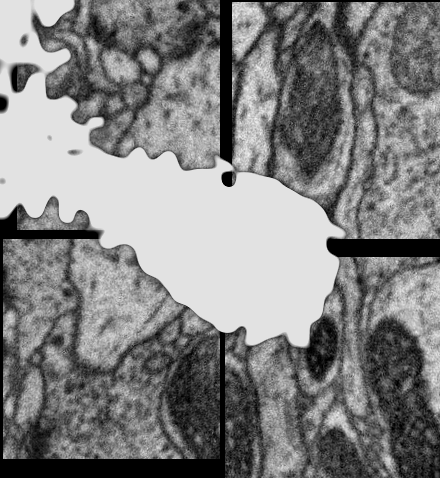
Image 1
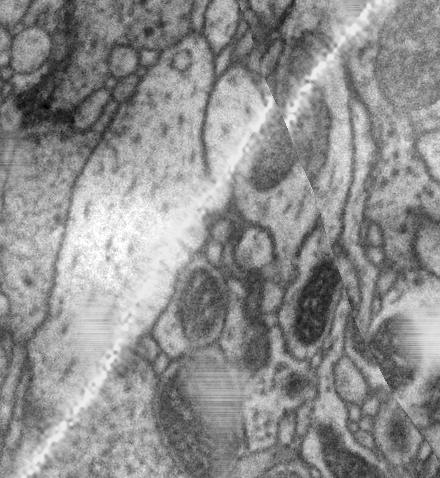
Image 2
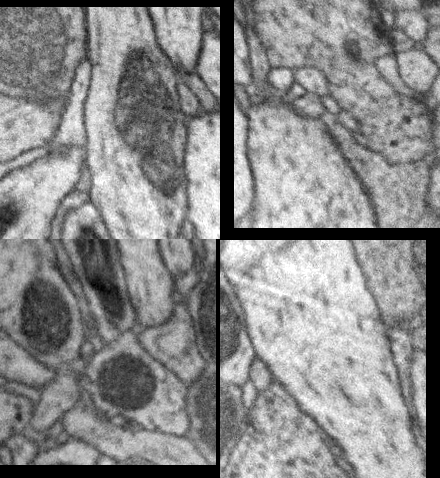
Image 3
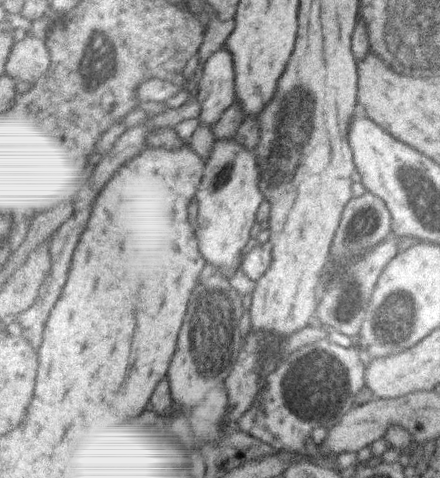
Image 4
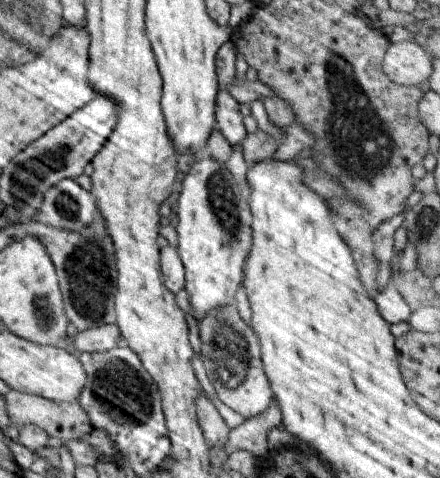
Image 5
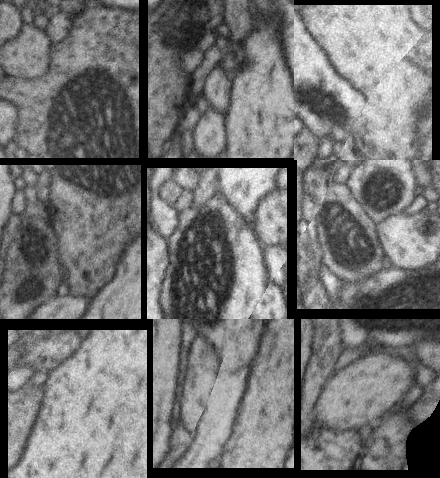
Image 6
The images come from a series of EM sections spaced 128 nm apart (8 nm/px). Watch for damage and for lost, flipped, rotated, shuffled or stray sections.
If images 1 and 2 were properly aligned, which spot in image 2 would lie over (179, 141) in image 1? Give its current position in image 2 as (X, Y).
(151, 127)

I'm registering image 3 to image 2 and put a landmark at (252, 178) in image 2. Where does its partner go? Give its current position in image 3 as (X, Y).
(173, 178)

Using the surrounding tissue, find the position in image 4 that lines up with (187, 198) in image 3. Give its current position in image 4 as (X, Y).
(252, 198)

